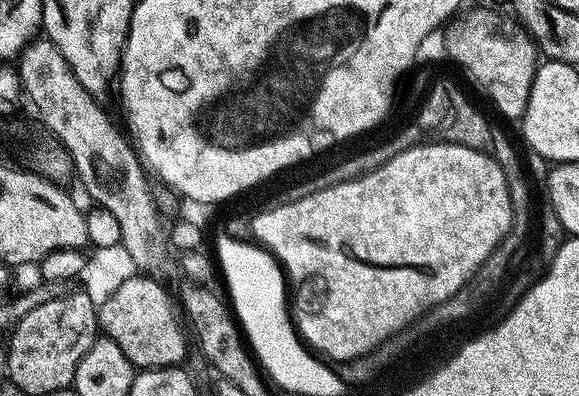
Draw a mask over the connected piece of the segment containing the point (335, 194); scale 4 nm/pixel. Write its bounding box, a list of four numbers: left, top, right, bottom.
[252,142,515,362]

